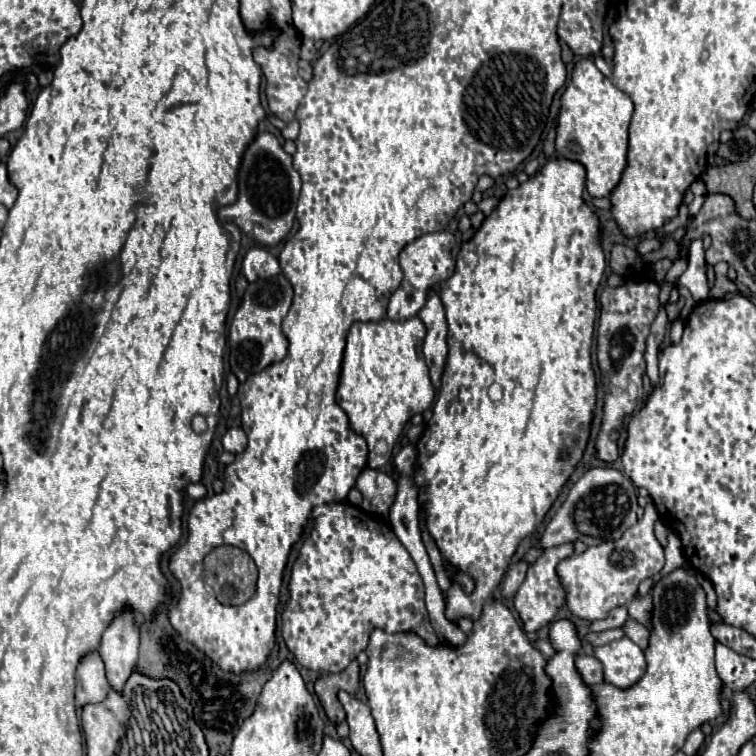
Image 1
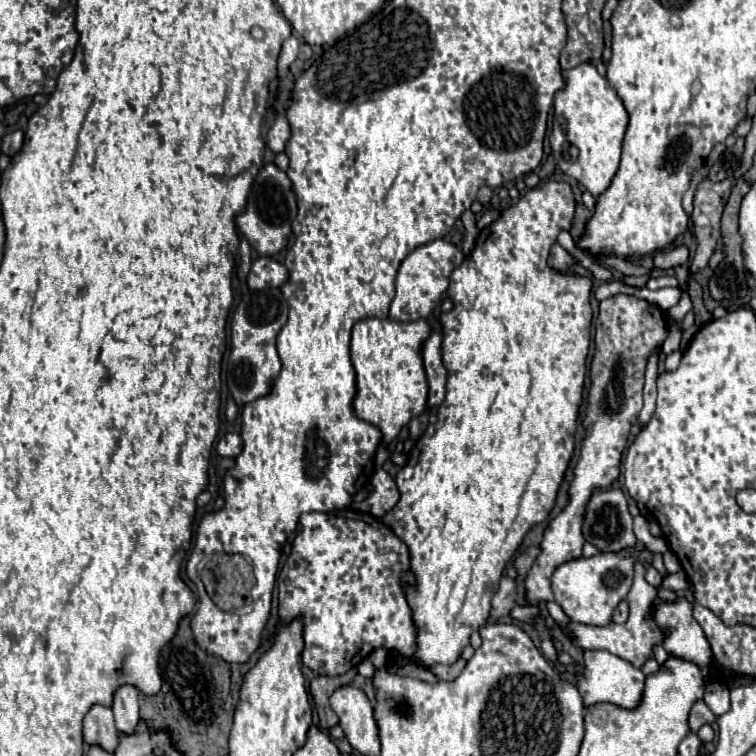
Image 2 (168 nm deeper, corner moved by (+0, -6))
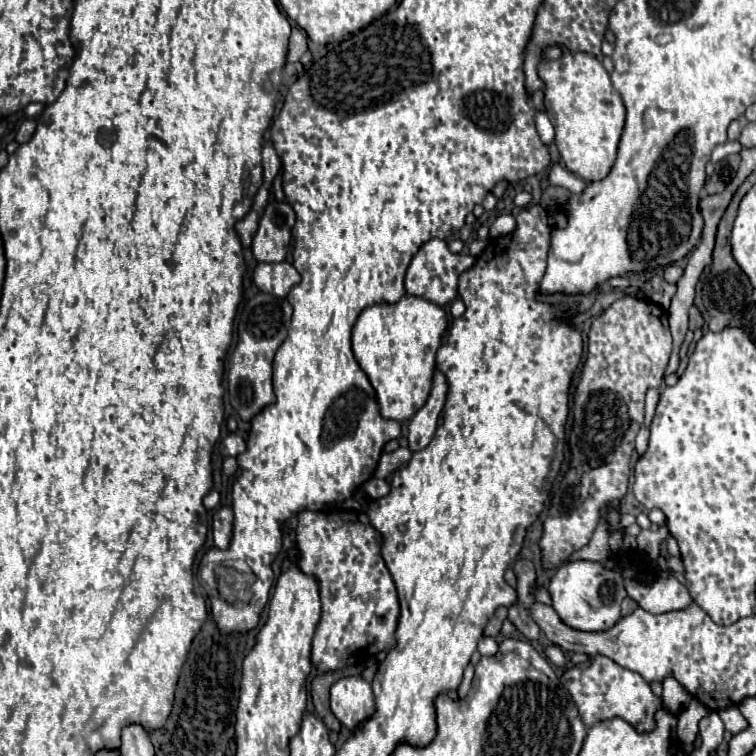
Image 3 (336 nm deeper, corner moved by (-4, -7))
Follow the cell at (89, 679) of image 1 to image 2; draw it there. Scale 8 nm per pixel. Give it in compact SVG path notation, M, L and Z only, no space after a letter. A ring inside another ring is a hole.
M92 705L84 715L84 741L88 745L96 743L108 751L116 747L116 727L114 727L114 713L110 707Z

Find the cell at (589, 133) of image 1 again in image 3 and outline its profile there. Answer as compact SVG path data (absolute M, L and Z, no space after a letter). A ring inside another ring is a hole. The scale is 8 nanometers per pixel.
M560 46L560 50L560 58L548 60L546 54L542 54L538 64L538 76L544 82L544 112L556 128L554 144L570 172L584 182L602 180L616 160L618 142L626 122L624 104L596 56L570 52L564 46Z

